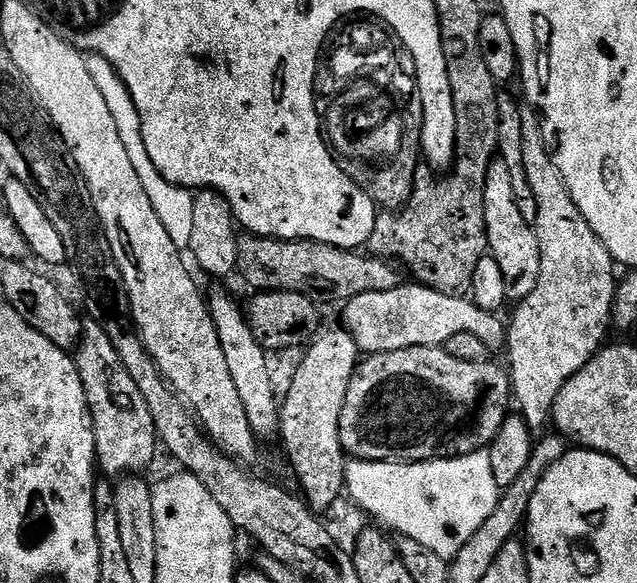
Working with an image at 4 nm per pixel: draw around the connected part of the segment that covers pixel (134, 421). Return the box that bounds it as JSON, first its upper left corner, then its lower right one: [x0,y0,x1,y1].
[75,321,159,477]

